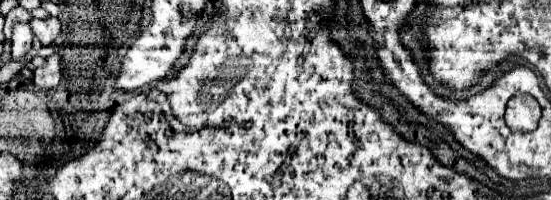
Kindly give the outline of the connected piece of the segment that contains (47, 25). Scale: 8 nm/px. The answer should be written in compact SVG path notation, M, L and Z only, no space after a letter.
M49 17L49 19L33 19L31 21L31 29L33 29L33 33L39 33L39 37L43 37L41 43L47 43L49 45L49 43L53 43L51 33L59 33L59 19L55 19L55 17Z

